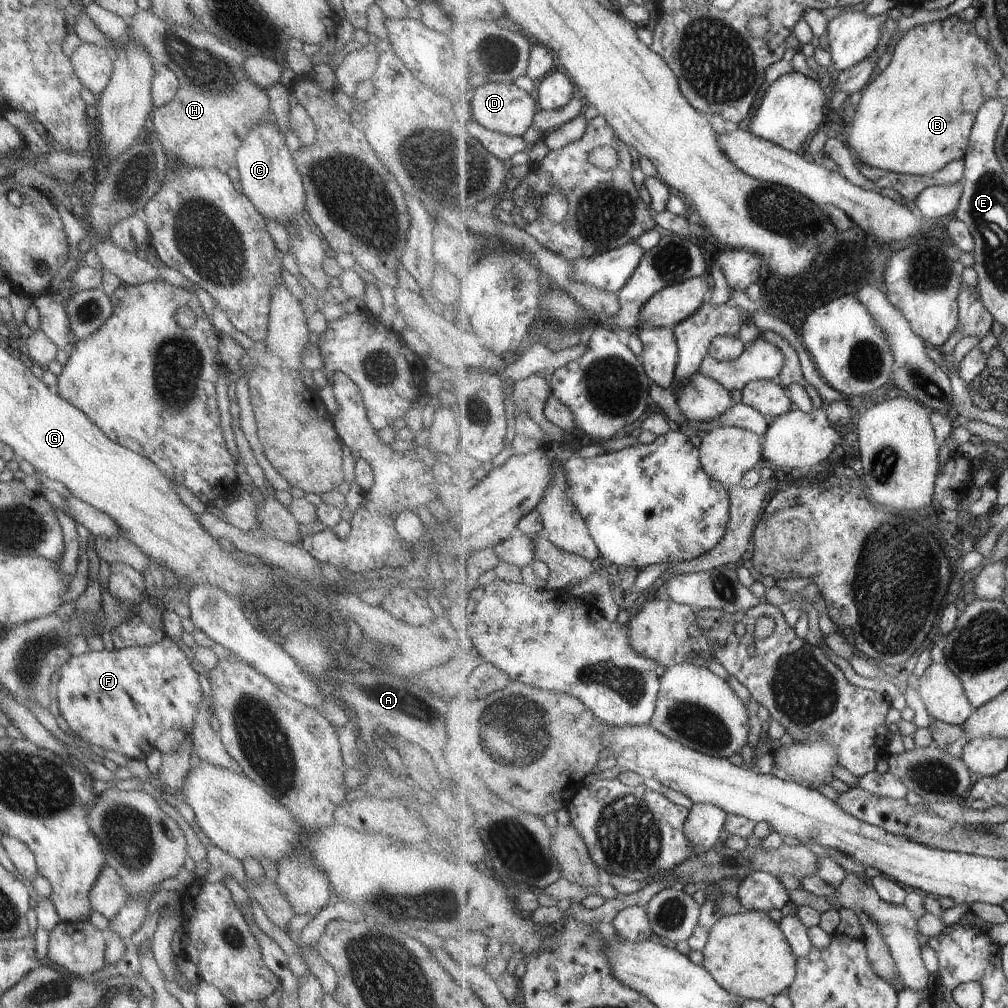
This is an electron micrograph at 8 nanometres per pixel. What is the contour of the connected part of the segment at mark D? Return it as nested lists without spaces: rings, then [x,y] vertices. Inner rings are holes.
[[[479,81],[465,111],[486,129],[506,135],[523,136],[534,124],[537,100],[514,83]]]

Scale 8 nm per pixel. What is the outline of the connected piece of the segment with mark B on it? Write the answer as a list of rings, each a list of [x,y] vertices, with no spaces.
[[[961,14],[951,15],[942,21],[932,21],[917,25],[905,32],[899,40],[891,45],[889,50],[892,58],[887,68],[881,71],[874,80],[869,83],[864,91],[860,102],[854,110],[849,111],[849,122],[847,132],[842,140],[849,150],[853,150],[855,156],[863,163],[867,163],[875,168],[880,168],[889,172],[896,172],[902,175],[932,175],[934,172],[945,168],[947,164],[953,161],[963,159],[970,143],[972,128],[978,116],[978,112],[982,110],[983,105],[991,98],[999,98],[997,90],[999,90],[999,82],[1003,80],[1003,70],[1001,70],[1001,62],[999,52],[996,49],[993,40],[981,38],[975,30],[975,20],[967,20]]]

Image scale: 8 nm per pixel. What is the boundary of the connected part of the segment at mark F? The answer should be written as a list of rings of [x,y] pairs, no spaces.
[[[166,635],[157,644],[87,651],[78,656],[70,656],[59,669],[59,680],[54,684],[54,698],[57,700],[59,714],[69,730],[85,743],[113,750],[128,759],[144,761],[153,750],[155,739],[163,731],[180,728],[189,734],[192,729],[205,682],[193,671],[189,661],[185,650],[175,645]]]

